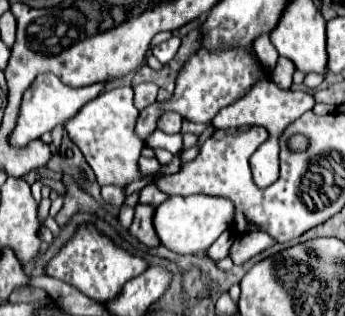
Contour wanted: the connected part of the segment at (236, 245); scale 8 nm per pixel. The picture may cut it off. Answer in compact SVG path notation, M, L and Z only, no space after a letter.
M260 229L256 231L248 231L240 237L236 237L236 241L232 243L230 247L230 259L234 261L234 265L242 265L246 263L250 257L266 251L268 247L272 247L276 241L268 235L268 233L262 233Z

